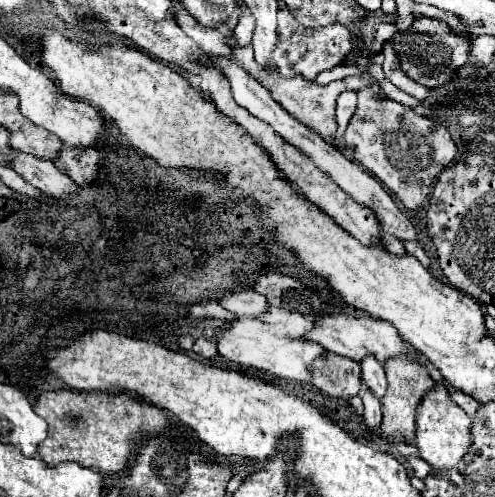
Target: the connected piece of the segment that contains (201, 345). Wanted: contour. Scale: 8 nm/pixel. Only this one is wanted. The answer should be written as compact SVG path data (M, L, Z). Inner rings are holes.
M201 335L201 337L195 341L193 351L195 351L197 355L201 355L203 359L213 359L213 357L217 357L219 351L215 339L217 339L217 335L213 335L211 339L205 339L205 335Z

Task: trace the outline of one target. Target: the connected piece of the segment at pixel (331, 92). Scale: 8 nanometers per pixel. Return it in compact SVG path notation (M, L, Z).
M229 35L223 39L229 47L231 47L231 53L233 53L233 59L249 73L253 75L255 79L259 79L259 83L263 83L263 87L267 87L273 95L273 99L285 109L289 111L295 119L299 119L301 123L305 123L307 127L311 127L319 137L323 137L325 141L329 141L335 131L337 131L337 121L335 121L335 101L339 97L339 93L345 91L345 83L343 81L331 81L327 85L319 85L315 81L309 81L309 79L303 79L301 75L293 75L291 79L283 79L277 69L271 69L271 71L263 71L263 67L259 67L259 63L255 63L255 57L253 57L253 51L251 51L251 43L241 47L235 39L235 35Z

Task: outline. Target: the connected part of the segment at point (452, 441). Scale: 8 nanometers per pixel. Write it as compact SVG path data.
M435 385L419 405L417 411L417 451L435 469L451 469L459 465L459 459L471 447L471 419L467 413L449 397L445 385Z

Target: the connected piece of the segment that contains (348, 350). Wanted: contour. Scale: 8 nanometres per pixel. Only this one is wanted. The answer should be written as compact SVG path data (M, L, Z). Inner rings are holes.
M325 313L315 323L315 327L307 333L307 339L317 341L319 345L323 345L327 351L331 351L335 355L349 357L349 359L355 359L355 361L361 361L361 359L365 359L365 355L371 355L379 363L385 363L387 359L407 359L407 361L417 361L417 363L421 363L421 365L431 369L431 363L421 361L421 355L419 355L419 351L415 351L415 347L411 347L409 343L399 339L399 335L397 335L395 327L391 327L391 323L379 321L379 319L371 319L367 315Z

